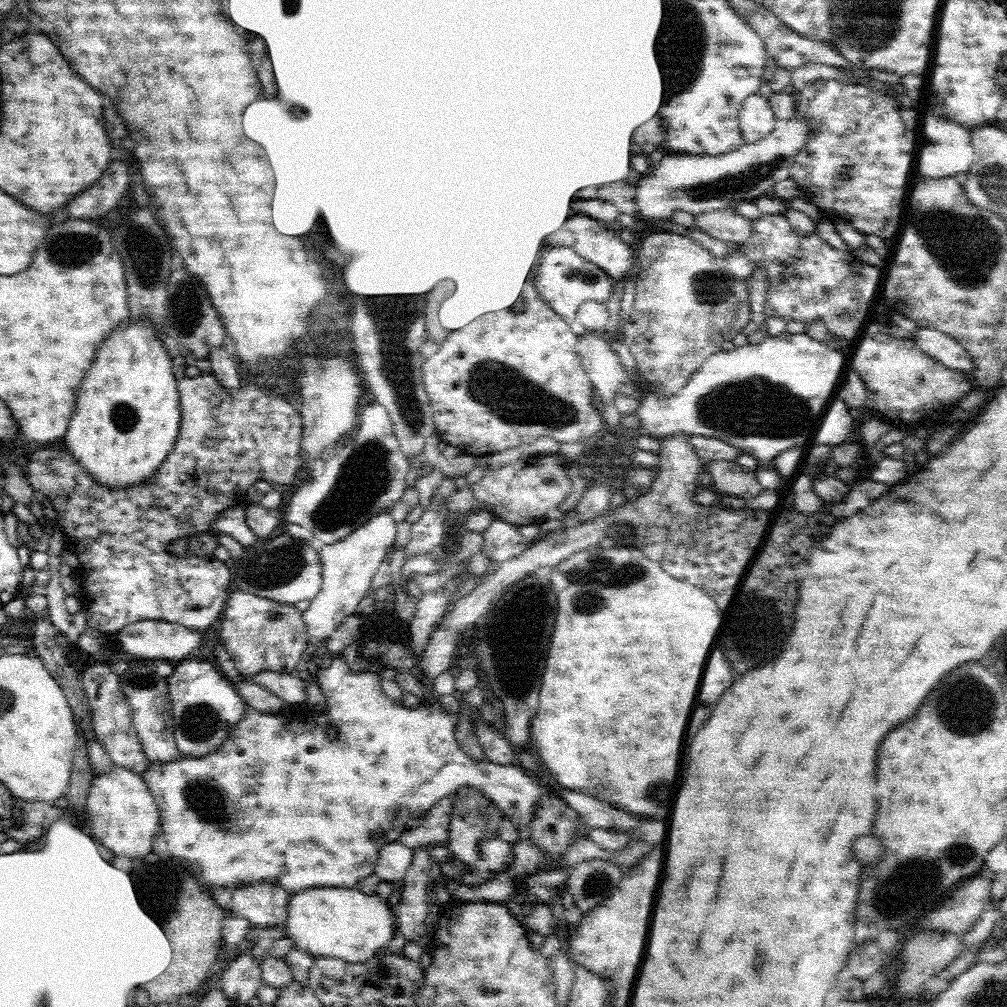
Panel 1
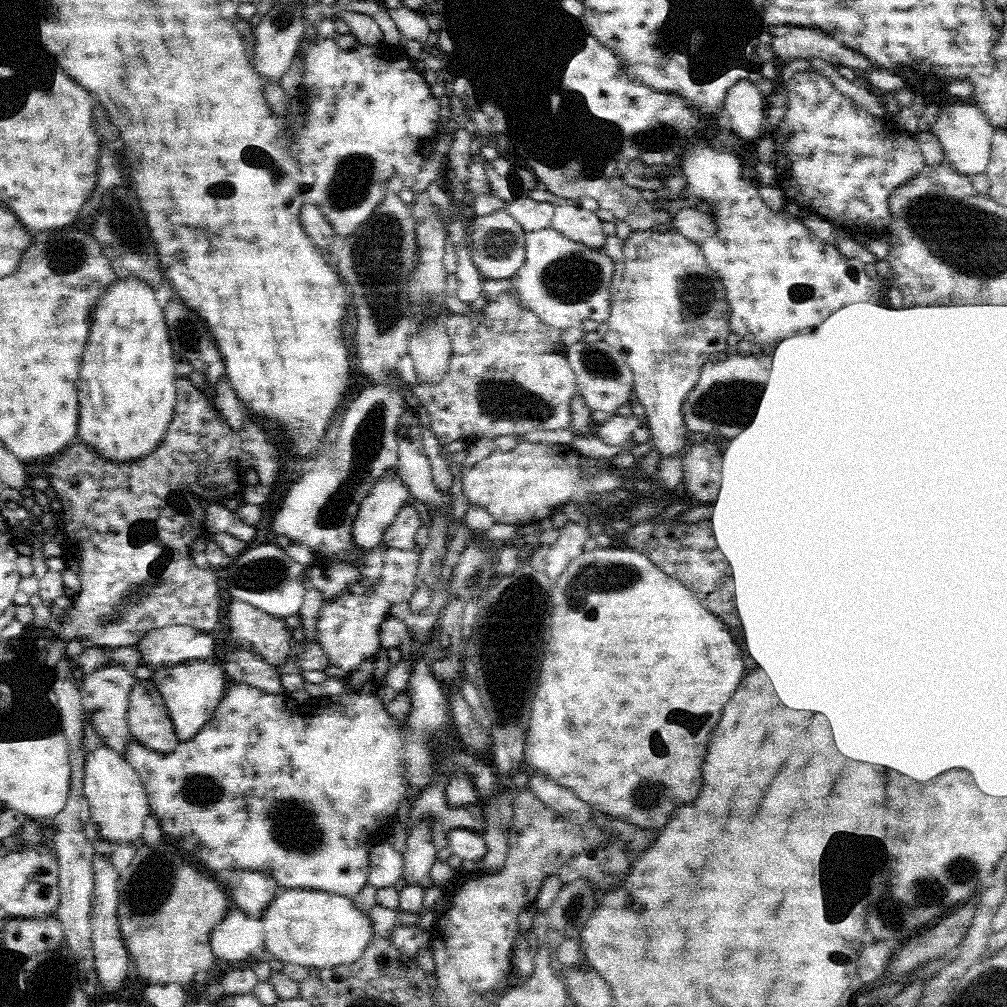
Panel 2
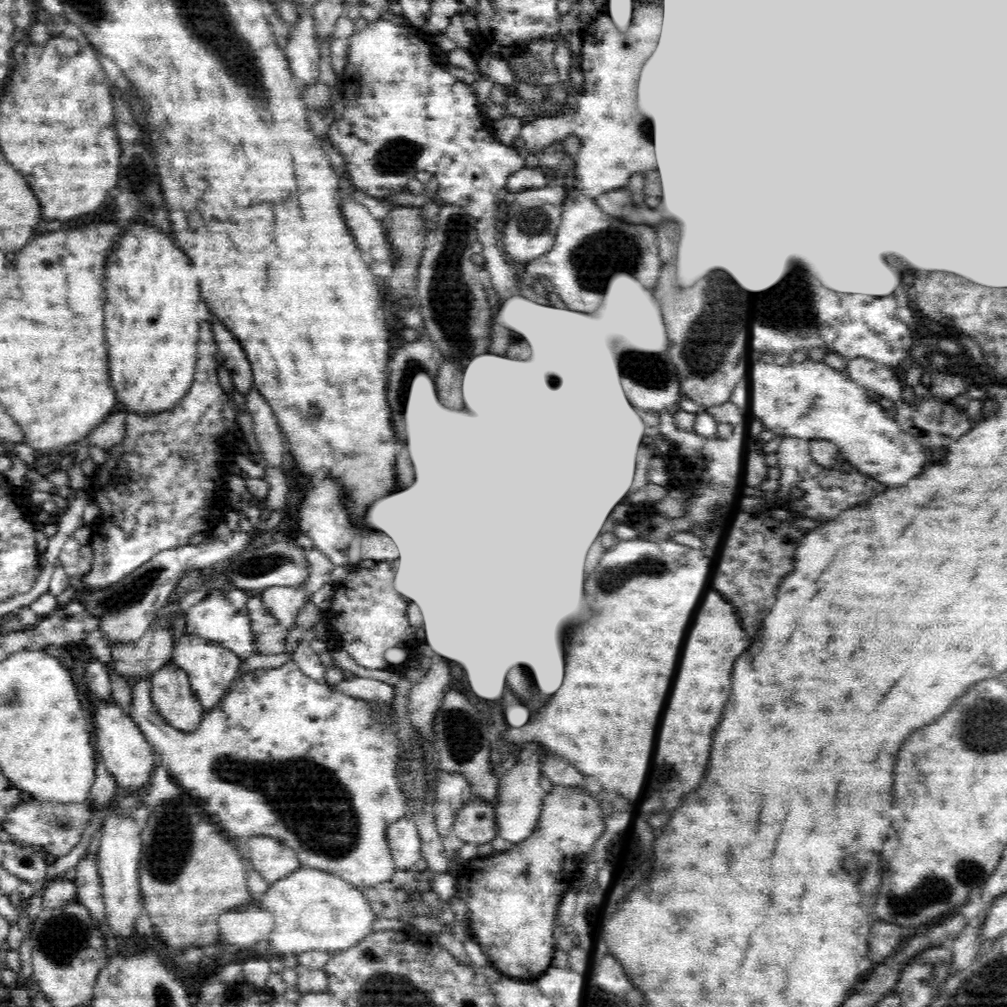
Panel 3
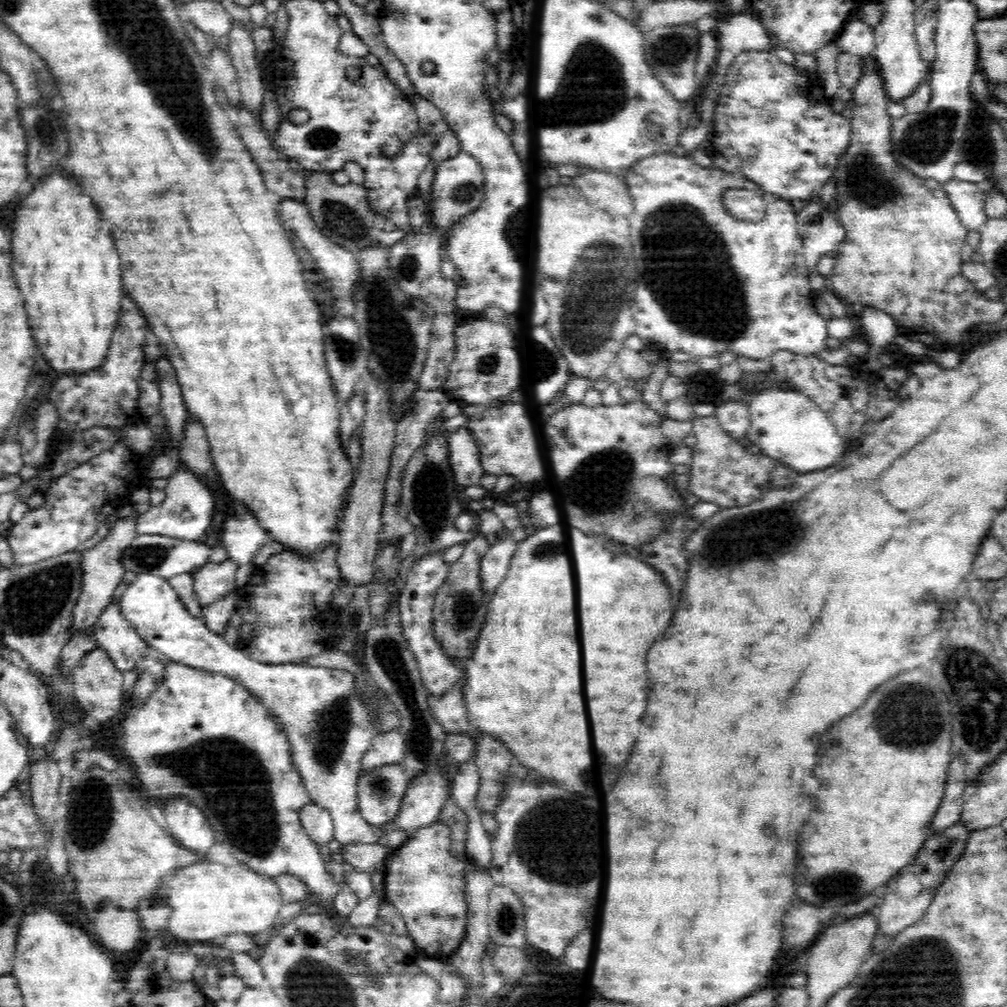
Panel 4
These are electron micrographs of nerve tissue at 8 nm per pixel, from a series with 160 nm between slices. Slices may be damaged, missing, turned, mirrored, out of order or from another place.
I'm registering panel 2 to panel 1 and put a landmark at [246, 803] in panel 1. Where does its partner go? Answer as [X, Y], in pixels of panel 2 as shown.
[243, 802]

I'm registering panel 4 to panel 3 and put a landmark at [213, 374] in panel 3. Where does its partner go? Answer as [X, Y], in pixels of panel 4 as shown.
[136, 355]

